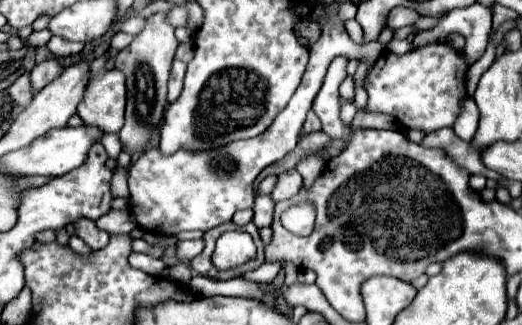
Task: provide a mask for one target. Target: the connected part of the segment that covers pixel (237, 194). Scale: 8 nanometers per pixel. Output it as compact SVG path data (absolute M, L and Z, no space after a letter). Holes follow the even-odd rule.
M324 25L322 27L322 35L320 39L310 45L310 59L308 59L308 65L306 65L306 71L304 71L304 77L302 77L302 83L300 87L296 89L294 97L290 99L290 103L286 105L286 109L274 119L274 123L258 137L254 139L244 139L244 141L236 141L236 143L230 143L226 145L224 149L220 151L204 151L204 153L190 153L190 151L178 151L174 155L162 155L158 149L148 149L144 155L140 155L134 165L130 167L130 173L128 173L128 187L130 187L130 209L134 211L136 215L136 221L142 229L150 231L150 233L158 233L158 235L178 235L180 231L188 231L188 229L200 229L200 231L208 231L220 223L226 223L232 219L232 215L240 209L250 209L252 203L254 203L254 179L258 177L258 173L280 161L286 153L290 153L294 147L296 147L296 141L302 133L302 125L306 121L306 113L308 113L308 107L312 107L312 101L314 97L318 95L320 87L322 87L322 79L326 75L326 69L330 65L330 61L337 56L345 56L349 59L356 59L358 61L364 61L368 65L368 71L372 69L374 61L384 53L384 47L382 43L374 41L374 43L366 43L366 45L356 45L348 33L344 31L344 25ZM220 161L228 161L232 165L232 173L228 169L224 169L220 165Z

